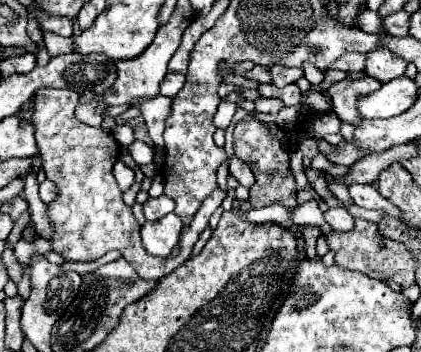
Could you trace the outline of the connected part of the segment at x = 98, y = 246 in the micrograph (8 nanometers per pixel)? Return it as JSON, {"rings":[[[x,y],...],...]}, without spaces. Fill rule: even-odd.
{"rings":[[[41,89],[35,97],[35,139],[39,153],[43,157],[43,171],[47,179],[57,183],[59,197],[49,205],[49,217],[55,227],[53,251],[69,261],[93,261],[111,249],[119,249],[141,279],[161,279],[187,261],[191,247],[195,245],[199,233],[209,225],[209,217],[221,205],[227,191],[215,189],[201,205],[193,221],[183,227],[179,241],[179,255],[173,259],[153,257],[145,251],[139,237],[139,225],[131,209],[121,199],[121,189],[111,173],[113,163],[119,157],[119,145],[113,133],[101,127],[89,127],[75,117],[75,105],[79,93],[73,89]]]}

